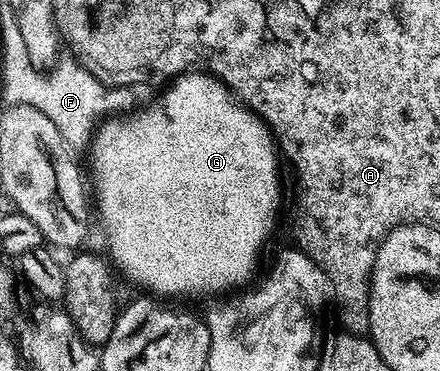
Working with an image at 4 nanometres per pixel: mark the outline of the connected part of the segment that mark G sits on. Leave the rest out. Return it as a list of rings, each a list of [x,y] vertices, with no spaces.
[[[195,69],[185,75],[178,76],[165,88],[166,92],[155,101],[151,107],[146,107],[143,111],[129,114],[127,117],[119,118],[108,131],[108,135],[104,135],[97,140],[94,150],[96,149],[96,157],[94,159],[94,167],[98,170],[98,199],[96,195],[96,211],[102,214],[102,223],[106,226],[106,235],[110,238],[110,243],[114,246],[114,251],[118,254],[118,259],[122,262],[122,267],[135,279],[138,283],[144,283],[148,287],[154,287],[158,291],[162,291],[168,295],[190,295],[193,291],[216,291],[222,287],[226,287],[237,279],[244,278],[258,261],[258,254],[262,251],[262,246],[266,243],[266,238],[270,235],[270,230],[274,227],[274,222],[278,219],[278,202],[282,199],[282,187],[278,184],[278,163],[280,164],[280,155],[276,150],[276,145],[273,141],[273,136],[270,135],[269,130],[265,127],[260,119],[248,107],[243,107],[230,91],[222,84],[220,79],[215,79],[209,73],[203,73],[201,70]]]

